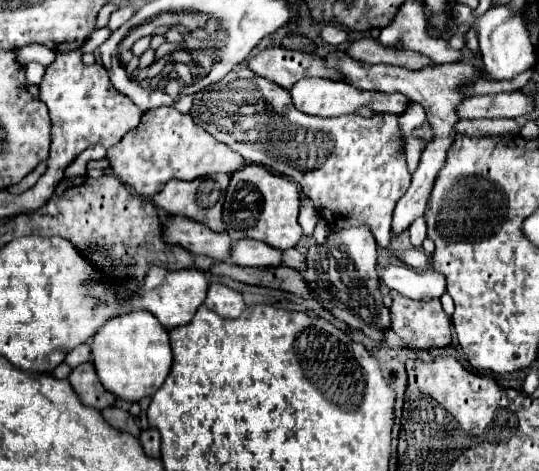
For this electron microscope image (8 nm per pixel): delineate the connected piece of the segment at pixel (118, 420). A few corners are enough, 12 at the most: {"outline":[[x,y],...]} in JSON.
{"outline":[[115,406],[101,410],[103,418],[119,430],[139,436],[139,426],[127,410]]}

